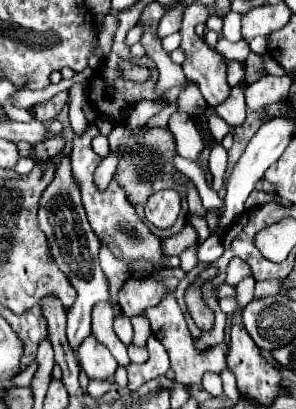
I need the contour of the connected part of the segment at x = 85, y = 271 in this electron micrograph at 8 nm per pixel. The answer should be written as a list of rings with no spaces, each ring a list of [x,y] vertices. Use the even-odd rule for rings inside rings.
[[[65,154],[61,158],[51,184],[41,194],[39,208],[37,208],[37,224],[51,246],[51,256],[57,262],[59,270],[67,276],[67,280],[77,290],[77,298],[67,312],[67,338],[69,338],[69,344],[73,346],[73,350],[77,350],[79,344],[91,334],[93,306],[99,300],[107,300],[109,290],[107,290],[107,280],[99,266],[99,240],[87,222],[85,208],[81,204],[81,190],[71,176],[69,154]]]

